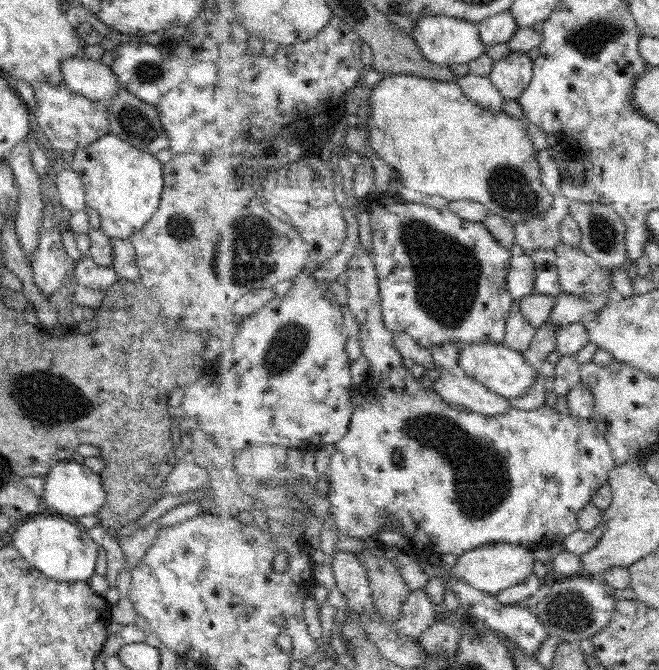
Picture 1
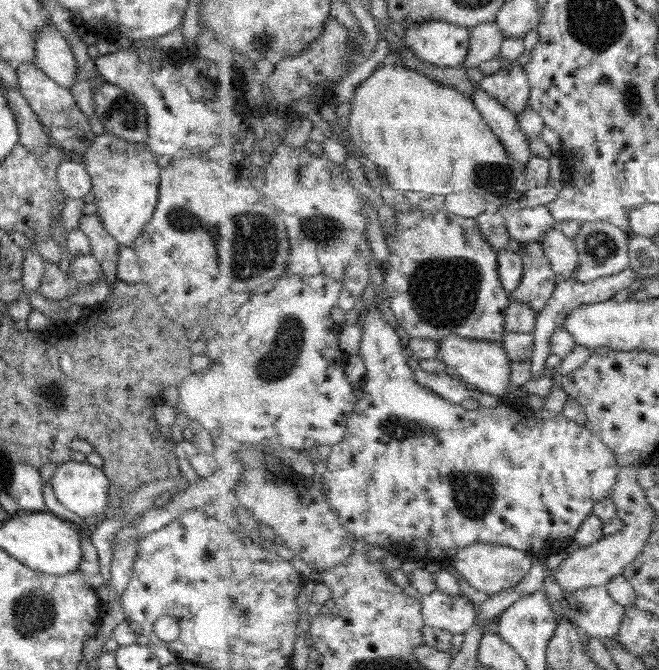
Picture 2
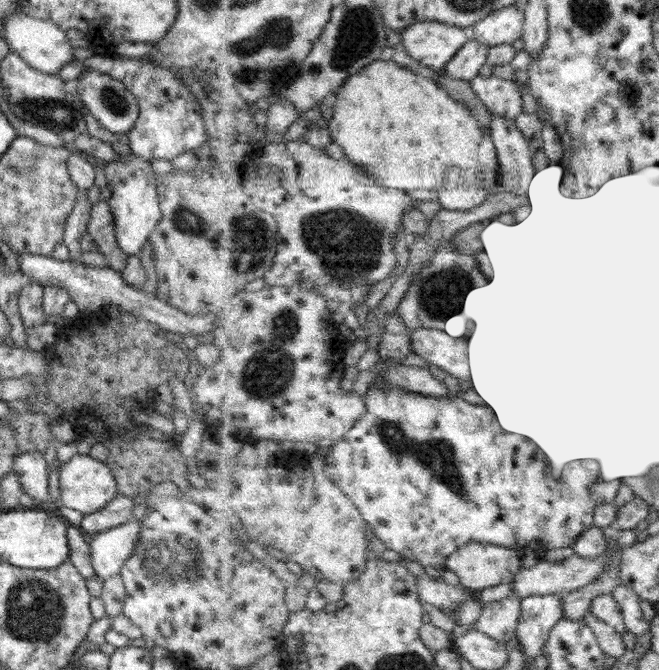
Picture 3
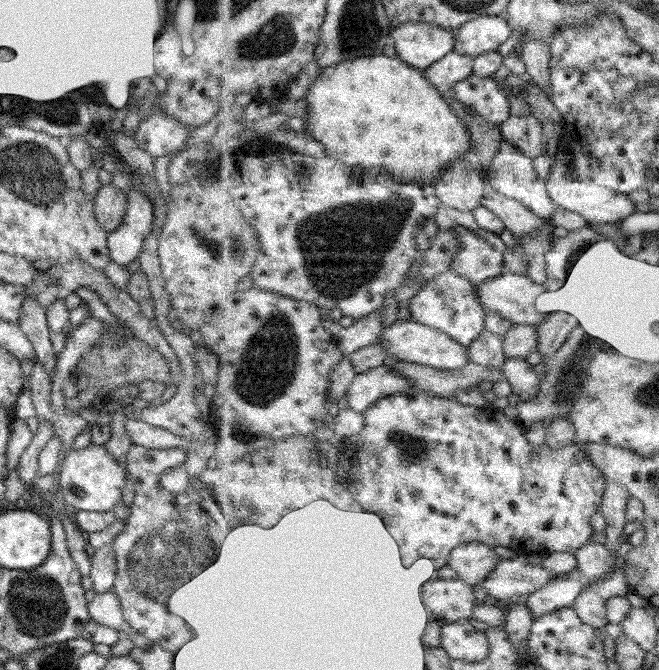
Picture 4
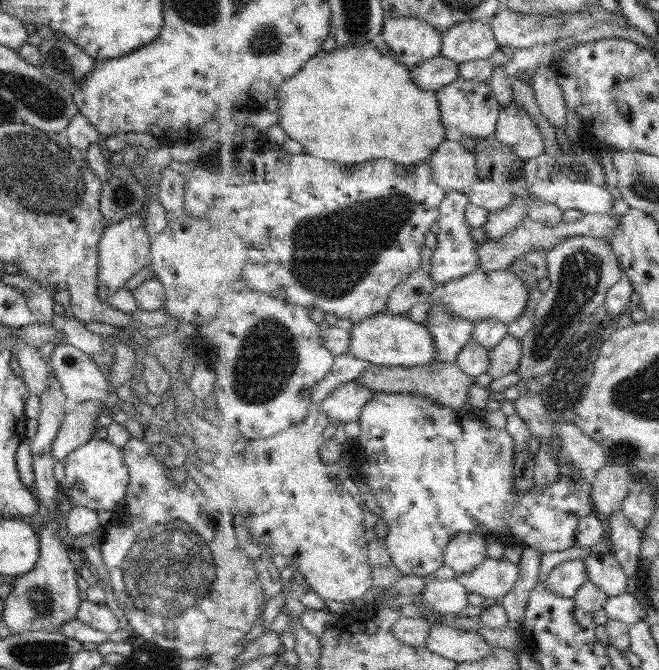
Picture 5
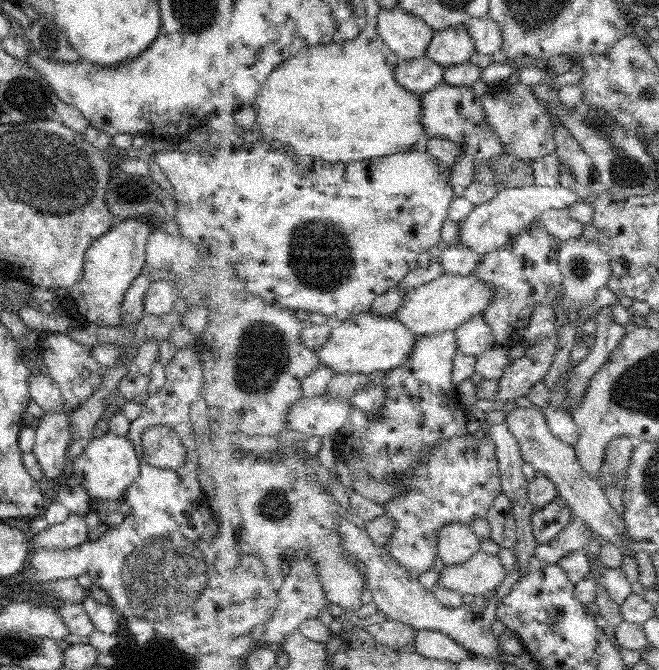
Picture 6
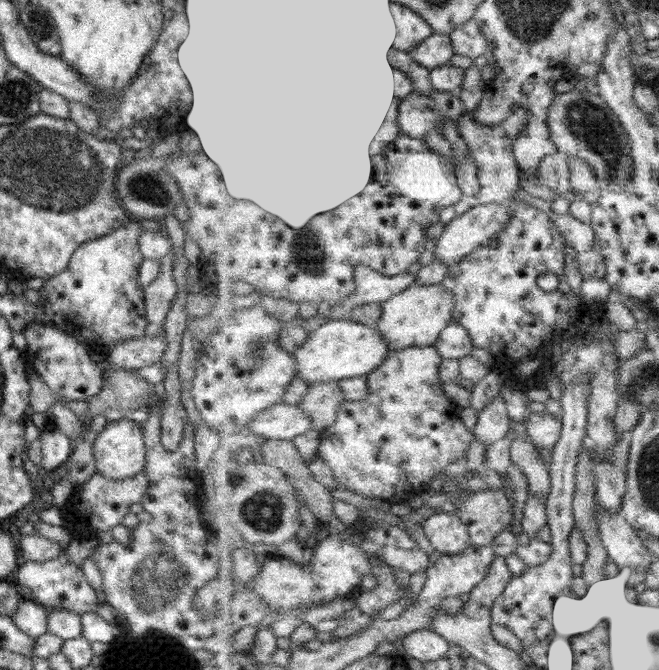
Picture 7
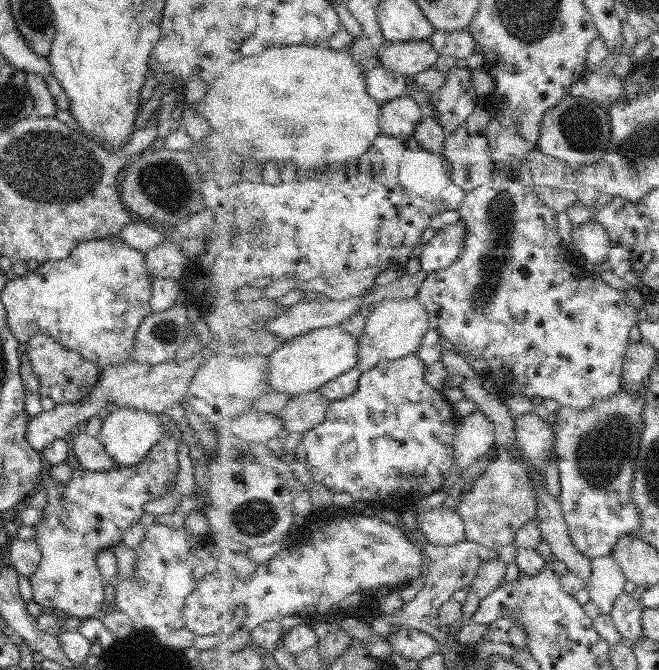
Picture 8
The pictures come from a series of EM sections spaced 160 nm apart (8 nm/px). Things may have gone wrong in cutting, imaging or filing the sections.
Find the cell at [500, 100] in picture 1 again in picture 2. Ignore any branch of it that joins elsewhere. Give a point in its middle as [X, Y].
[504, 123]

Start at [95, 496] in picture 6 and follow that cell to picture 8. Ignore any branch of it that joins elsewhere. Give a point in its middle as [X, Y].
[127, 435]

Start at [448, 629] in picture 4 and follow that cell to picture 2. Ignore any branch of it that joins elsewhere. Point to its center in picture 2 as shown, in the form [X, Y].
[494, 652]

